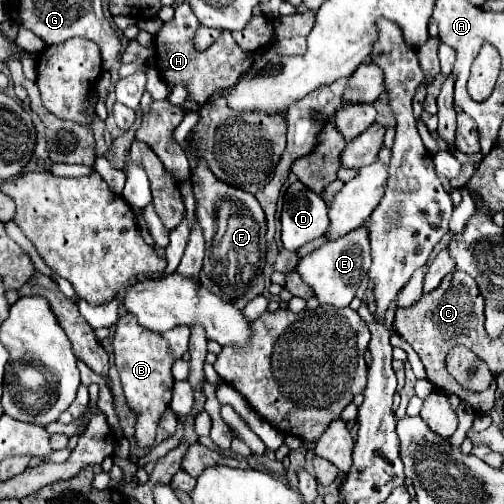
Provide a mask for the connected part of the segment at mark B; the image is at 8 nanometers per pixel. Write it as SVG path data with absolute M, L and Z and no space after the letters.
M128 313L118 319L114 327L114 339L112 339L112 351L116 359L116 369L122 381L122 389L128 401L128 407L136 415L136 433L134 441L142 449L150 449L154 445L156 429L158 429L158 419L168 407L172 399L172 387L174 379L170 373L170 367L174 359L164 351L164 339L160 333L144 329L136 315Z

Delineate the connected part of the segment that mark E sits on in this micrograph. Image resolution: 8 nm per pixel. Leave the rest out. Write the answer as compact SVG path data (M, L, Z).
M362 225L362 227L356 227L338 239L326 241L322 247L308 253L298 263L298 273L308 285L312 285L314 295L318 297L320 305L348 307L350 301L356 297L356 289L360 287L364 275L368 273L370 263L372 263L372 257L370 257L368 229L366 229L366 225Z

